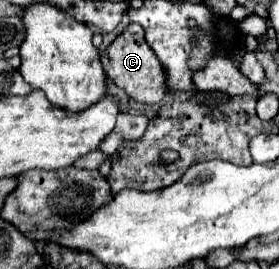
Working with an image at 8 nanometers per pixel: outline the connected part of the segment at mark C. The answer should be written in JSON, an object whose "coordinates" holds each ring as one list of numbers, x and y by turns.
{"coordinates":[[131,23,103,53,101,53,101,63,111,81,115,81,117,87,121,87,131,99,135,99,141,105,153,105,161,103,161,99,169,93,167,87,167,73,161,61,157,59,155,51,149,49,145,41,145,33,141,25]]}

